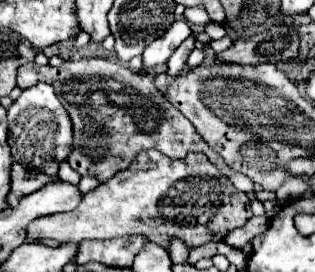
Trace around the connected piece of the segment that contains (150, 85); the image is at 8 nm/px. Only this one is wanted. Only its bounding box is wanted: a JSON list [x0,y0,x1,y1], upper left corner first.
[16,57,254,193]

